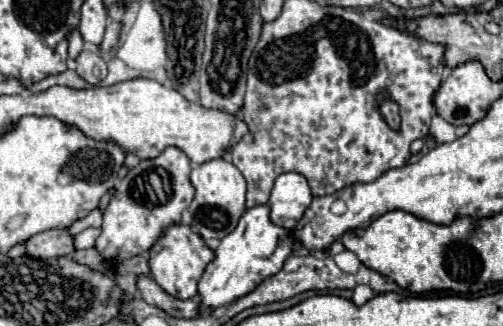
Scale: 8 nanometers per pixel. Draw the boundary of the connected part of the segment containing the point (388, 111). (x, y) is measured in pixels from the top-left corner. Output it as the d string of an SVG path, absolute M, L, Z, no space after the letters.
M384 92L378 94L380 96L380 112L384 116L384 120L396 130L400 126L400 114L398 114L398 104L394 104L392 100L388 100L388 96Z

